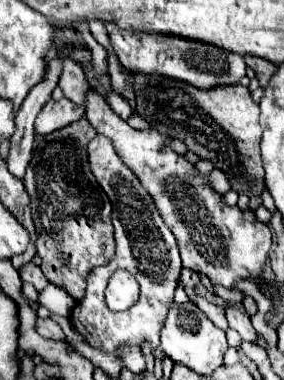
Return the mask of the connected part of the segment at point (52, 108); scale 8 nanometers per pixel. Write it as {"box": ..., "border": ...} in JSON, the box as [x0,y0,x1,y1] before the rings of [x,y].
{"box":[35,99,83,135],"border":[[[49,99],[47,105],[41,109],[41,113],[37,115],[37,121],[35,121],[35,133],[39,135],[47,135],[51,131],[57,131],[77,119],[83,117],[83,109],[73,105],[69,99],[59,99],[59,101],[53,101]]]}

